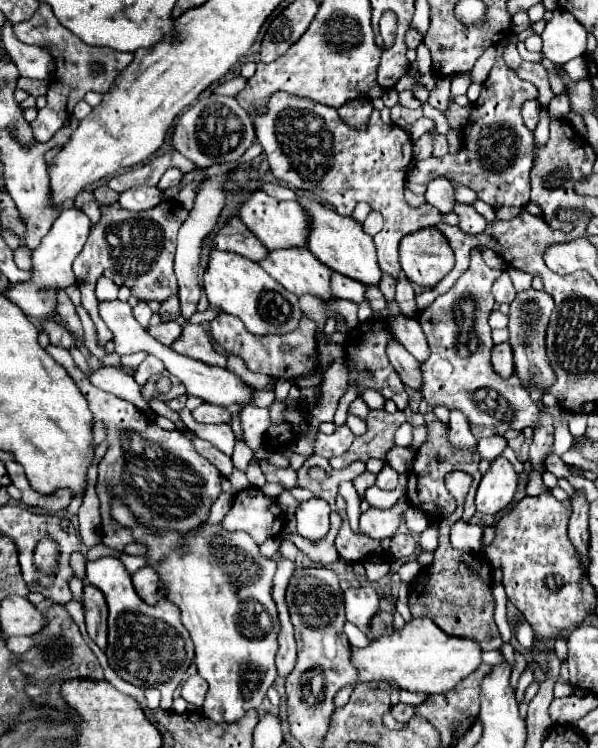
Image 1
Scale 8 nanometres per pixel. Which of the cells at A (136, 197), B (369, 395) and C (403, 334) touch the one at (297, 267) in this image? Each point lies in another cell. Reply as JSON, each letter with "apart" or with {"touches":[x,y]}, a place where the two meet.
{"A":"apart","B":"apart","C":"apart"}

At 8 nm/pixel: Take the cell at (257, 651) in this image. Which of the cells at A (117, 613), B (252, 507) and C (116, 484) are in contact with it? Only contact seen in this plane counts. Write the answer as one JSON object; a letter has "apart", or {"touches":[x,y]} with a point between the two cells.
{"A":{"touches":[183,624]},"B":{"touches":[240,530]},"C":{"touches":[141,522]}}

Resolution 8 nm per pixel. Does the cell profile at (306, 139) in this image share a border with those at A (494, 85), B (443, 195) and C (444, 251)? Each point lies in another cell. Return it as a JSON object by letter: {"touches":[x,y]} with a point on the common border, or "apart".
{"A":{"touches":[408,171]},"B":{"touches":[435,207]},"C":{"touches":[408,235]}}

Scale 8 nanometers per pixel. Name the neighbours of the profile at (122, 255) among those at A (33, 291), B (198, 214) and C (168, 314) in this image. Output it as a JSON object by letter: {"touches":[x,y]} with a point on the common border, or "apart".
{"A":{"touches":[78,254]},"B":{"touches":[175,253]},"C":{"touches":[168,297]}}

